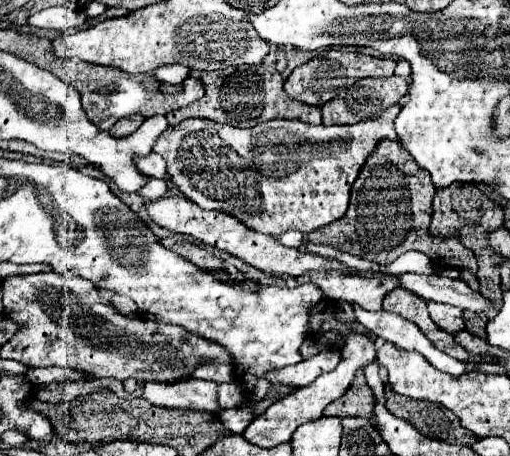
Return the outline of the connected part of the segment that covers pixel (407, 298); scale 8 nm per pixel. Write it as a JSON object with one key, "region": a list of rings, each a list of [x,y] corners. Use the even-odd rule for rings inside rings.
{"region":[[[391,290],[387,296],[385,296],[385,302],[383,302],[383,310],[387,312],[393,312],[393,314],[399,314],[401,318],[413,322],[419,326],[419,330],[439,348],[439,350],[445,350],[445,354],[457,358],[457,360],[467,360],[471,358],[471,354],[467,354],[465,350],[461,350],[455,342],[453,342],[453,336],[439,330],[435,326],[435,322],[429,318],[429,312],[427,312],[427,302],[407,290]]]}

